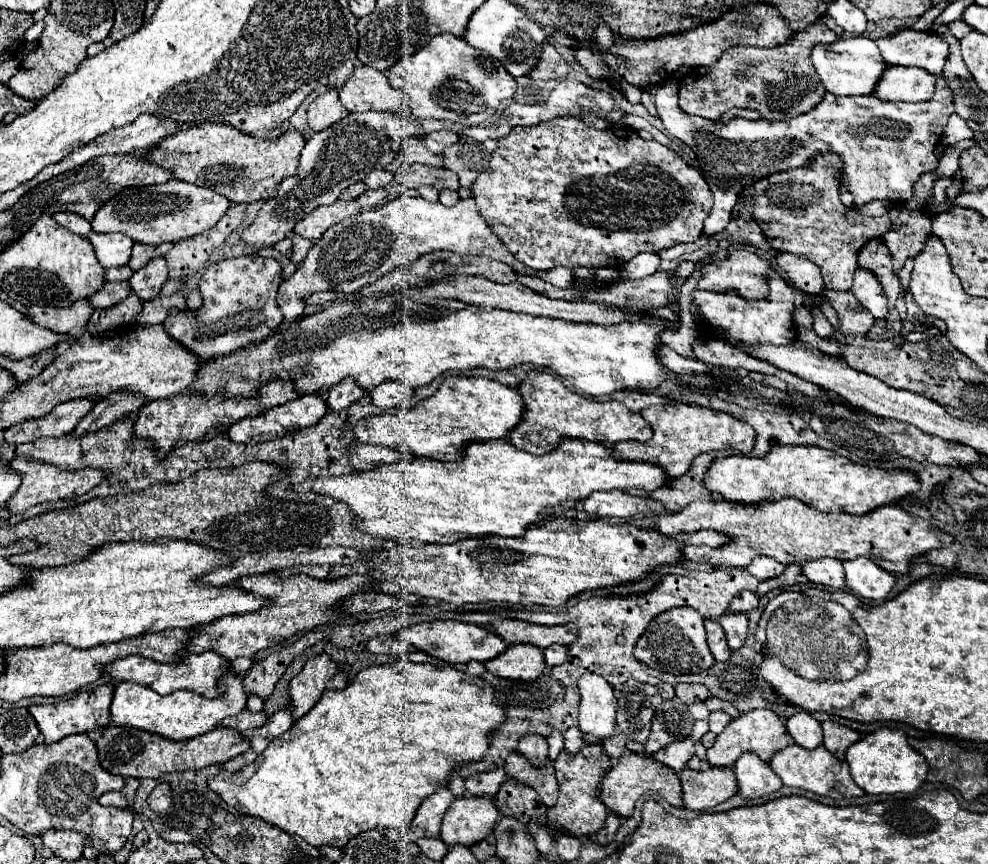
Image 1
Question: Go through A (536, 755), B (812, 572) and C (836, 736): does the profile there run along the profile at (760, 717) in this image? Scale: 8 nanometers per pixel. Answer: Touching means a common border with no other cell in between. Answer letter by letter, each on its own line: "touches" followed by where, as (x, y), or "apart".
A: apart
B: apart
C: apart

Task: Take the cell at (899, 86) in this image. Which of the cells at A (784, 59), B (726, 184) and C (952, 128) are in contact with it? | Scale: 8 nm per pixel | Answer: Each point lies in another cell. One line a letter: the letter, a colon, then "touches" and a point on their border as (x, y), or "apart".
A: apart
B: touches (906, 101)
C: apart

